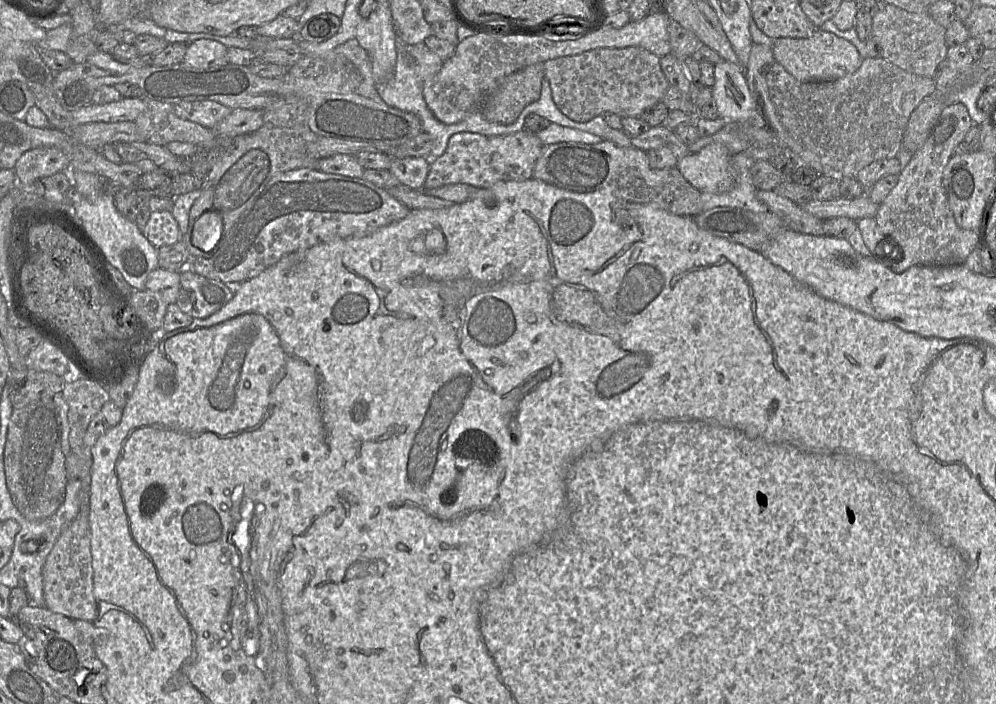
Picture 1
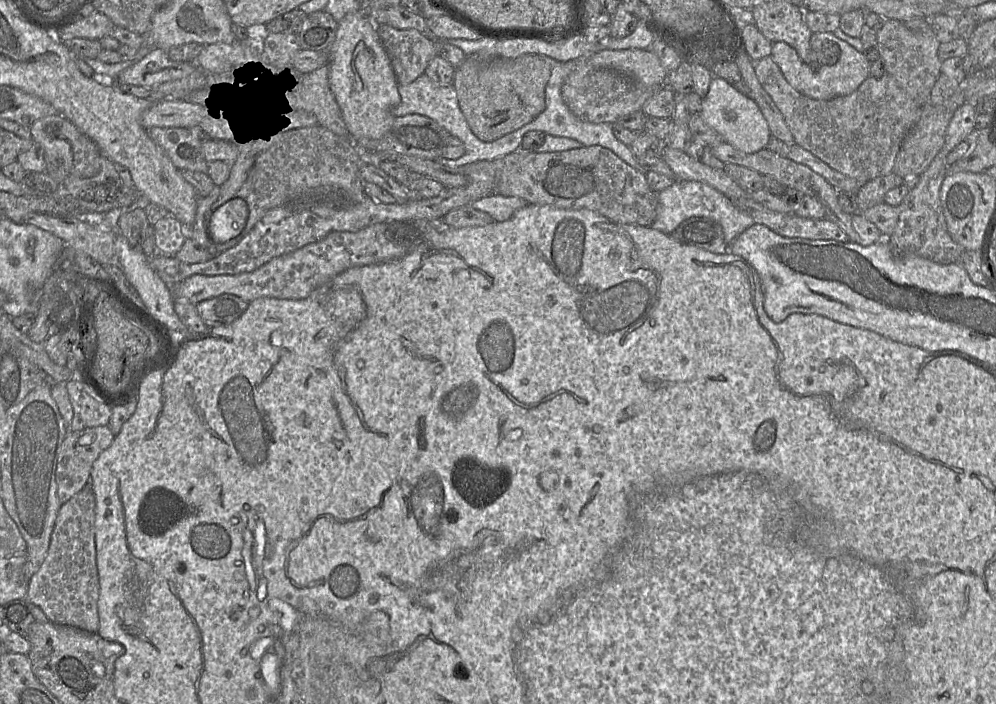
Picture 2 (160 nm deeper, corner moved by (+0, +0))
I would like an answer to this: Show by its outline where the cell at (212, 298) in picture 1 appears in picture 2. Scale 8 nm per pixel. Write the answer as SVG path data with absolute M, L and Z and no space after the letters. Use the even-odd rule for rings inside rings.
M222 294L196 304L198 314L209 327L226 326L237 320L248 308L246 301L232 294Z

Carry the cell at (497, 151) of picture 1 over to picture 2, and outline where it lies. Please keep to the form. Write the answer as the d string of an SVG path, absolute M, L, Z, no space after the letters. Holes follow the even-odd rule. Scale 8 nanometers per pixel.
M493 169L492 173L474 173L466 186L444 187L438 196L418 197L404 204L379 203L366 195L364 191L355 193L337 186L322 186L300 193L286 203L269 210L237 245L206 262L188 264L179 261L175 256L158 254L155 257L149 257L150 265L171 291L171 287L192 275L236 275L254 271L273 258L317 242L331 232L356 232L367 226L388 221L420 219L441 221L450 210L494 194L496 185L497 171Z

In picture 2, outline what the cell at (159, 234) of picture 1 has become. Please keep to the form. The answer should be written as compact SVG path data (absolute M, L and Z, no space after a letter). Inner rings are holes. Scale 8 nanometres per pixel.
M172 215L160 219L153 231L158 252L166 256L174 256L187 239L186 228Z

